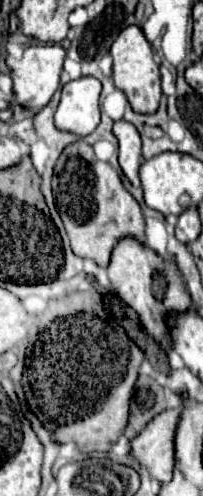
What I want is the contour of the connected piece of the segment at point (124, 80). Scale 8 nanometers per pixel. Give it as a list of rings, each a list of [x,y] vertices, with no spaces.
[[[137,26],[125,28],[111,44],[111,56],[113,56],[113,82],[127,96],[133,112],[137,114],[157,112],[161,100],[161,76],[159,66],[153,60],[151,44],[147,42],[143,30]]]

